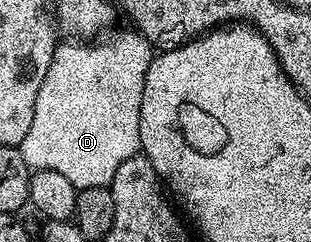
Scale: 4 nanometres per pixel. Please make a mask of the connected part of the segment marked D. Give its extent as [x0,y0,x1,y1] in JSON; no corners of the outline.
[18,30,153,189]

